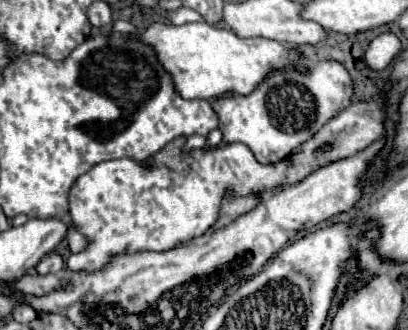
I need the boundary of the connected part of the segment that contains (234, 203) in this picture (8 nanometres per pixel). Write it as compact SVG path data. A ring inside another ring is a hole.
M246 196L246 198L226 198L224 204L222 204L222 212L220 212L220 218L218 222L214 224L214 230L230 224L234 218L238 218L240 214L252 210L258 202L260 202L262 196Z

